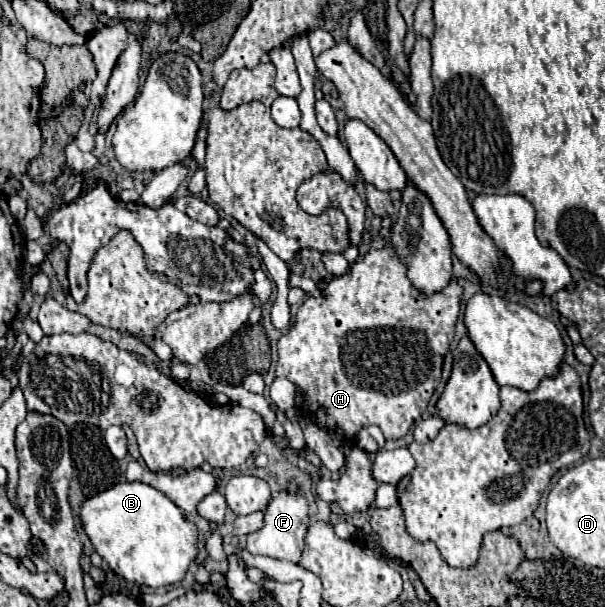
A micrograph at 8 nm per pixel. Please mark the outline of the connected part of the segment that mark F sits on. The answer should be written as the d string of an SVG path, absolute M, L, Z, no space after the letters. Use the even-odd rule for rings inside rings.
M279 491L263 511L263 527L259 531L253 531L247 535L245 549L253 555L267 555L273 559L283 559L297 563L303 553L303 539L309 525L309 503L305 495L291 493L291 491Z

